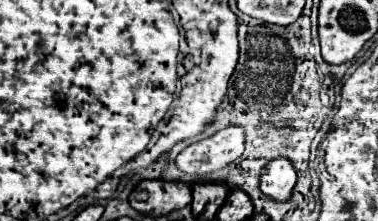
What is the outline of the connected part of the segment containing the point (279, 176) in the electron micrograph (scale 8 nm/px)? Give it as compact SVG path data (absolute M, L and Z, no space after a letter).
M288 157L272 159L262 171L260 189L276 201L286 201L296 185L296 169Z

